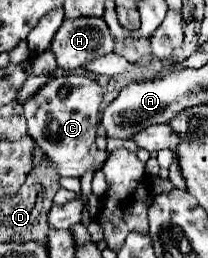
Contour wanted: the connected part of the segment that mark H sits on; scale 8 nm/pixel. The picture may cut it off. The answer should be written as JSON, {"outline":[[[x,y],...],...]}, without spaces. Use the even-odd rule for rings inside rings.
{"outline":[[[79,17],[73,21],[63,21],[51,43],[57,65],[65,71],[73,71],[113,53],[113,47],[115,39],[107,23],[99,17]]]}

